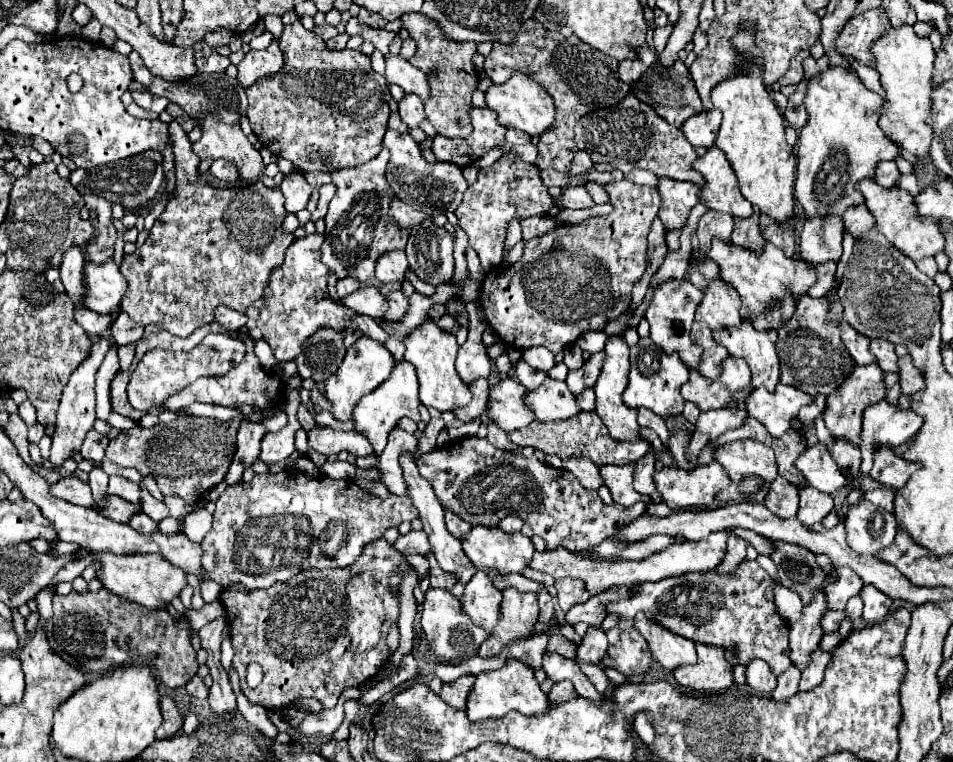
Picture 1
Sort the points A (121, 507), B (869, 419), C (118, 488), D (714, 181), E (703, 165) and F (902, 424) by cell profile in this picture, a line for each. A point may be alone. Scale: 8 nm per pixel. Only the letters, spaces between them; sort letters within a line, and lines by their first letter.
A
B F
C
D E

